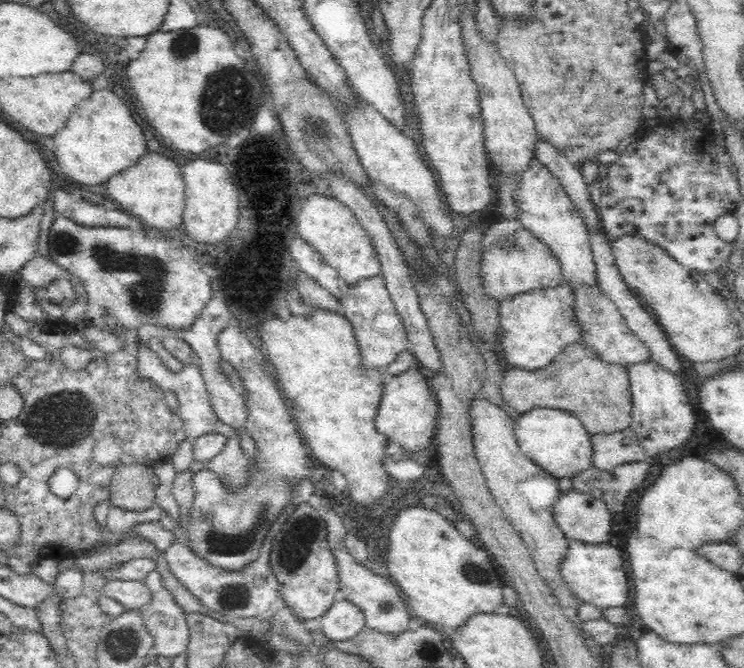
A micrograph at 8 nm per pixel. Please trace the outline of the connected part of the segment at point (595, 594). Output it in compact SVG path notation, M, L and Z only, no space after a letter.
M566 536L568 548L558 564L558 576L564 580L564 584L578 596L584 604L594 606L626 606L628 604L628 578L624 570L624 558L622 550L618 546L612 546L610 540L604 542L584 542Z

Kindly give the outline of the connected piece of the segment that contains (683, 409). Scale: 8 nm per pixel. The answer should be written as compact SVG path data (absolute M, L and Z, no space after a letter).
M648 356L644 360L626 364L626 378L630 388L630 400L632 400L630 430L636 432L644 452L648 454L648 460L690 444L690 438L696 428L696 416L692 412L680 376L668 370L652 356Z

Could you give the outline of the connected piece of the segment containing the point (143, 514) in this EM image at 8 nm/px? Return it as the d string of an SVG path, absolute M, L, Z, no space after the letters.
M110 504L110 512L106 516L106 534L110 538L114 538L116 534L124 534L126 528L130 528L132 524L158 520L162 516L162 512L164 510L158 504L144 508L144 510L128 510L128 508L118 508L118 506Z

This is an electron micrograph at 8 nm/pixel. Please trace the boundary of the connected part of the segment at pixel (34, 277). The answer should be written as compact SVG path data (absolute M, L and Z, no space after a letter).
M38 254L32 260L28 260L18 274L26 282L26 286L44 286L44 288L48 288L48 284L52 280L68 276L68 280L74 284L74 290L76 290L78 298L74 300L74 304L68 310L64 310L64 318L62 320L66 320L70 324L84 322L84 312L88 308L88 292L86 292L86 286L82 284L82 280L80 280L80 276L74 276L68 270L58 268L54 262L42 258L42 254Z

